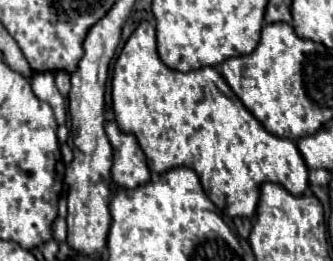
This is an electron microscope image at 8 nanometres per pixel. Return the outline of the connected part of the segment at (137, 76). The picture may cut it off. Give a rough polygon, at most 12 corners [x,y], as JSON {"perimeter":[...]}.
{"perimeter":[[139,24],[115,62],[113,112],[151,172],[189,166],[229,218],[261,184],[309,188],[215,68],[159,60]]}

